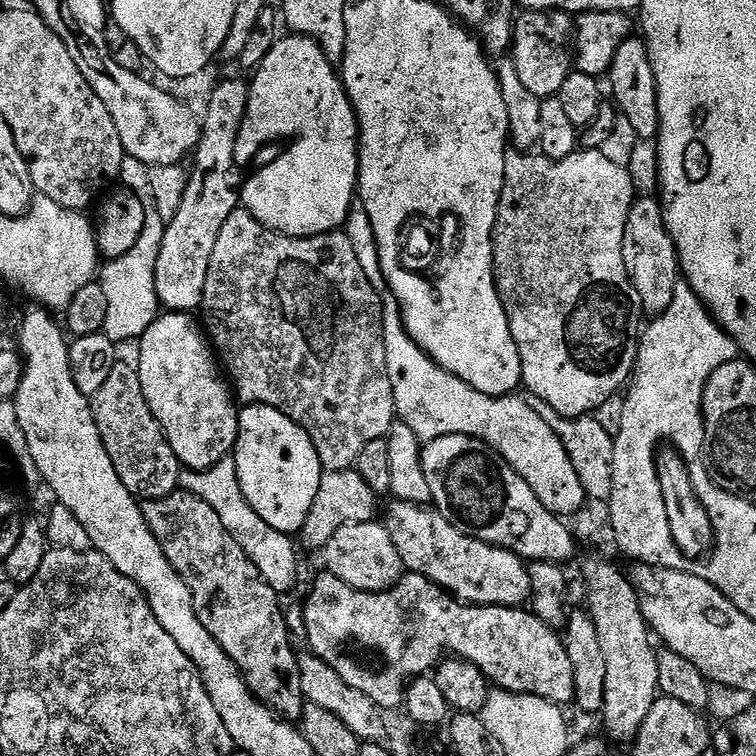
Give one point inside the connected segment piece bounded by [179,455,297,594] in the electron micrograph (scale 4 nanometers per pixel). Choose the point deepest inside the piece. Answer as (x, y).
(272, 551)

